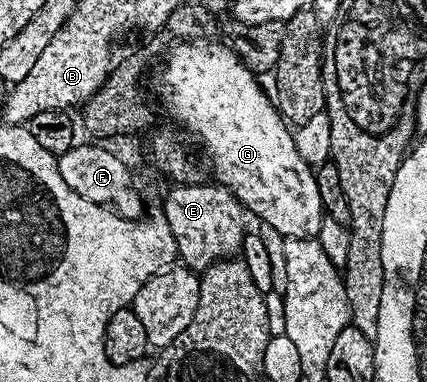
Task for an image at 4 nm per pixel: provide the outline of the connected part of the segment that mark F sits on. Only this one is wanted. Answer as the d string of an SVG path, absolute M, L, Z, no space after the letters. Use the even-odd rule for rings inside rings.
M81 142L72 146L69 152L61 154L58 159L61 178L73 192L91 203L111 207L122 218L137 220L142 217L143 198L135 186L130 170L115 153L103 146Z

